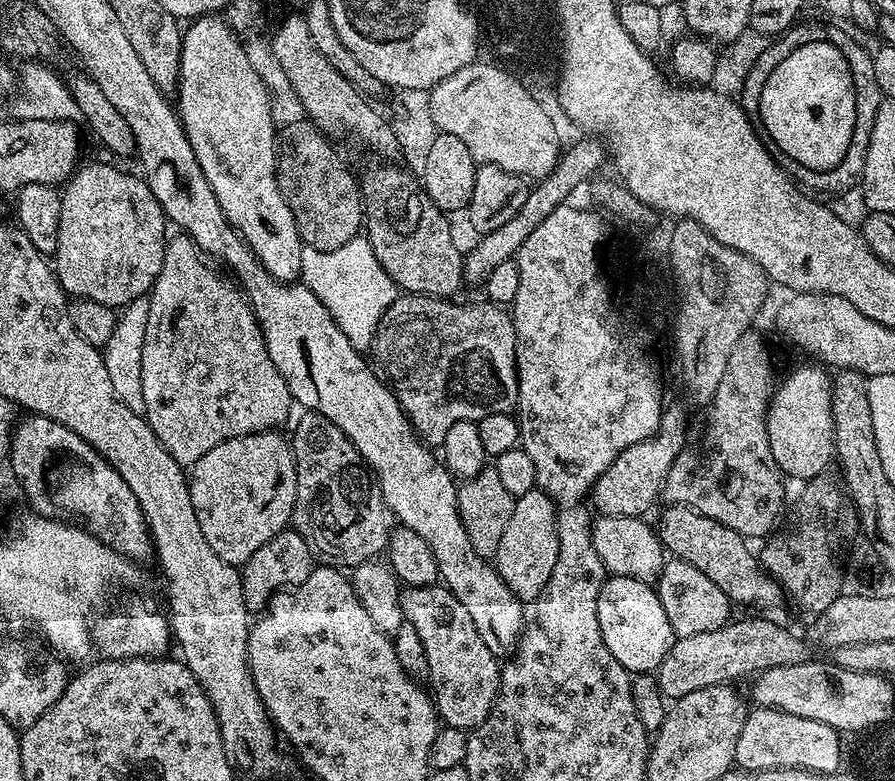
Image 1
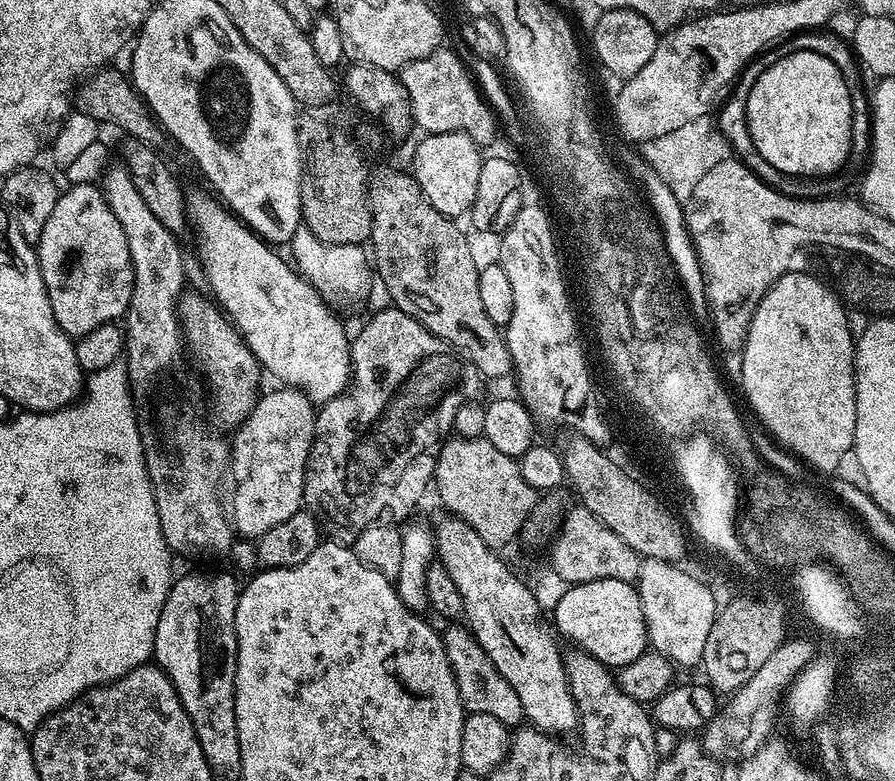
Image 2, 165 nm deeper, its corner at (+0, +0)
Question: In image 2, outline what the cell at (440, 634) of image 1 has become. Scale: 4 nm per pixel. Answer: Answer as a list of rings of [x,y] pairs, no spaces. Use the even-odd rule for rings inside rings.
[[[452,624],[447,631],[443,631],[444,648],[447,651],[447,660],[450,662],[455,682],[458,683],[459,697],[467,713],[486,713],[498,718],[507,728],[517,727],[524,720],[522,702],[515,693],[510,682],[506,682],[502,674],[490,662],[489,656],[482,650],[476,637],[465,626]]]

